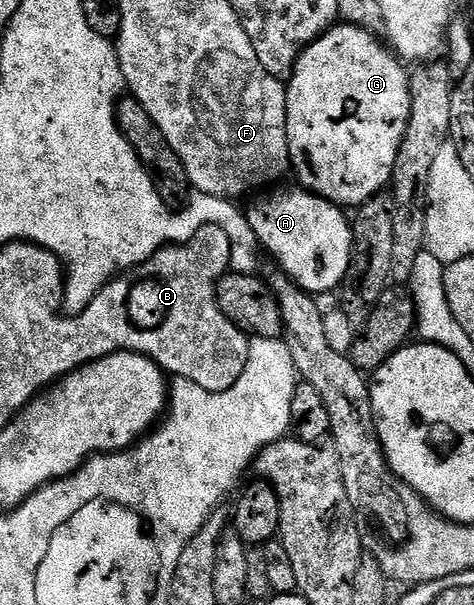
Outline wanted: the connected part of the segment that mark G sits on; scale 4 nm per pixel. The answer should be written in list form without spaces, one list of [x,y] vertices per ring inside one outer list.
[[[337,24],[326,31],[318,40],[314,40],[300,54],[296,68],[292,71],[286,82],[288,99],[286,100],[286,132],[288,133],[288,155],[292,161],[291,173],[303,189],[327,202],[335,202],[341,208],[355,208],[361,206],[366,200],[377,197],[380,190],[389,185],[394,172],[394,160],[398,160],[398,148],[402,144],[402,136],[406,136],[406,124],[410,120],[410,88],[408,87],[409,71],[405,63],[377,35],[371,34],[360,26],[351,24]]]

